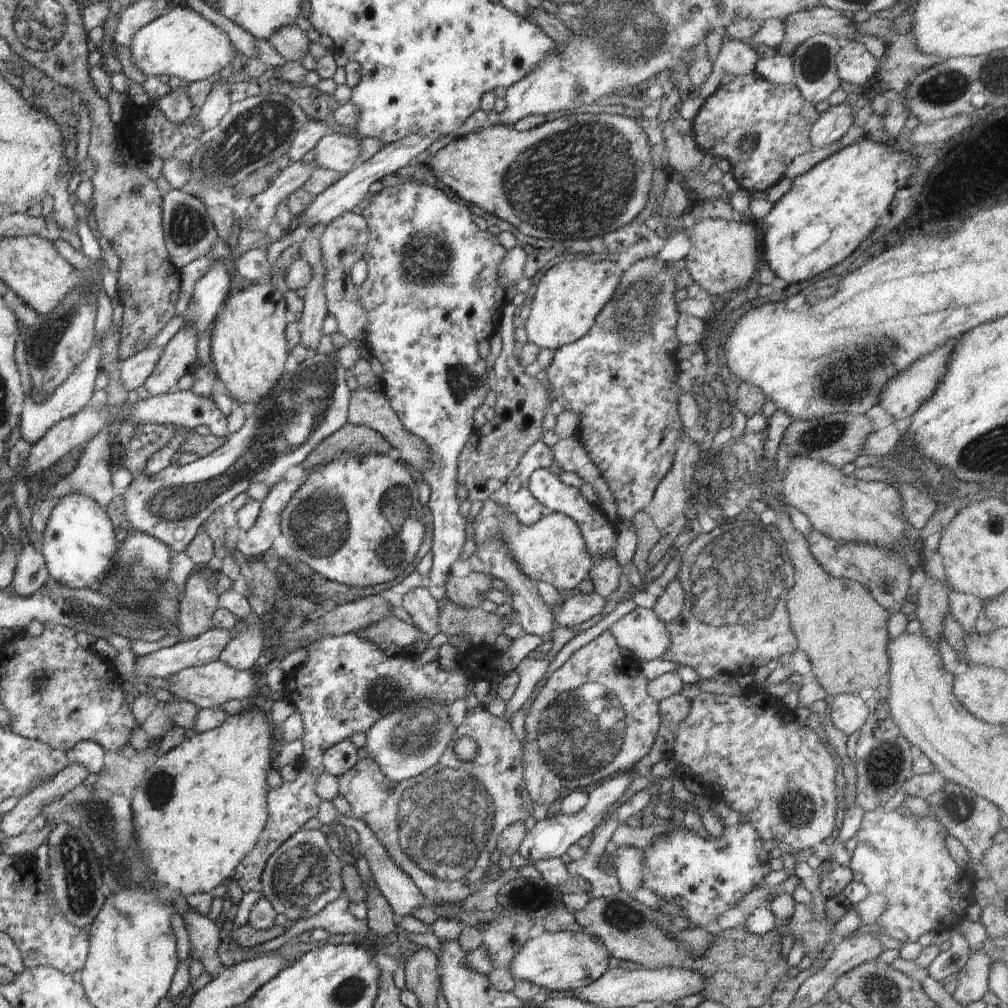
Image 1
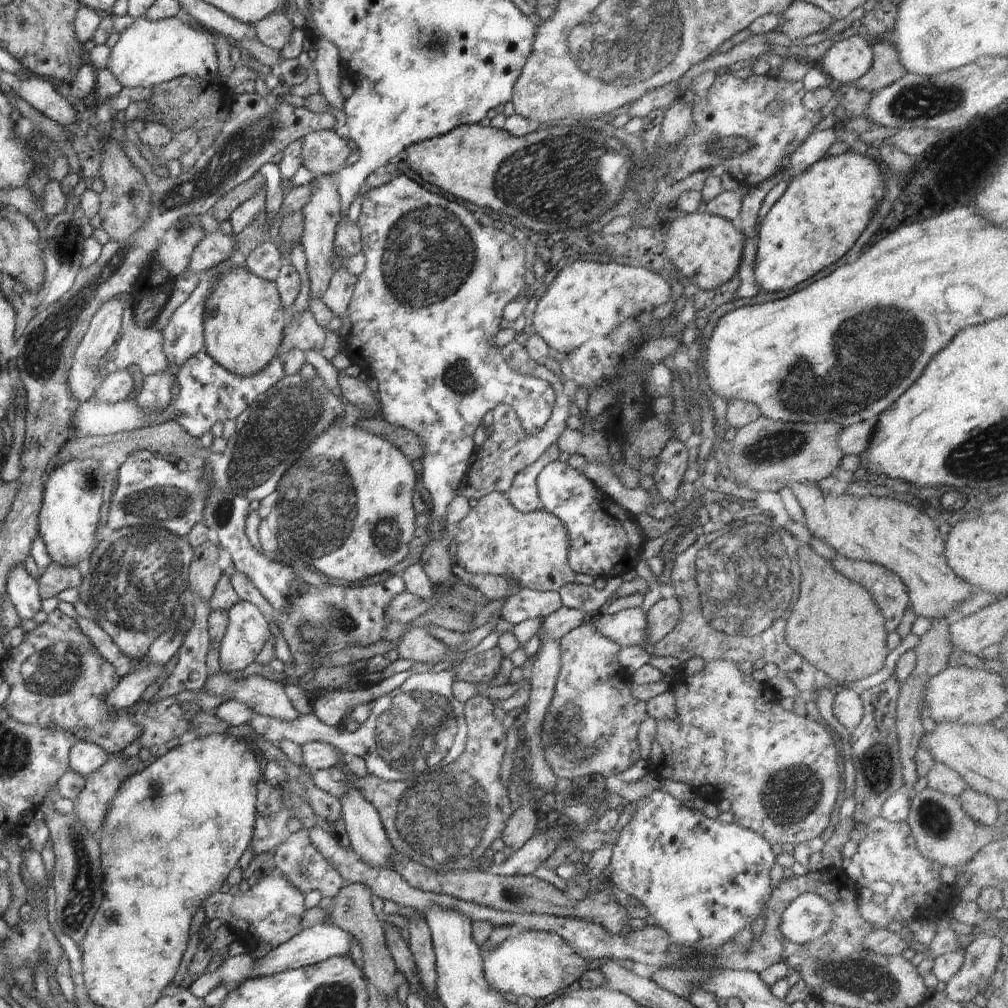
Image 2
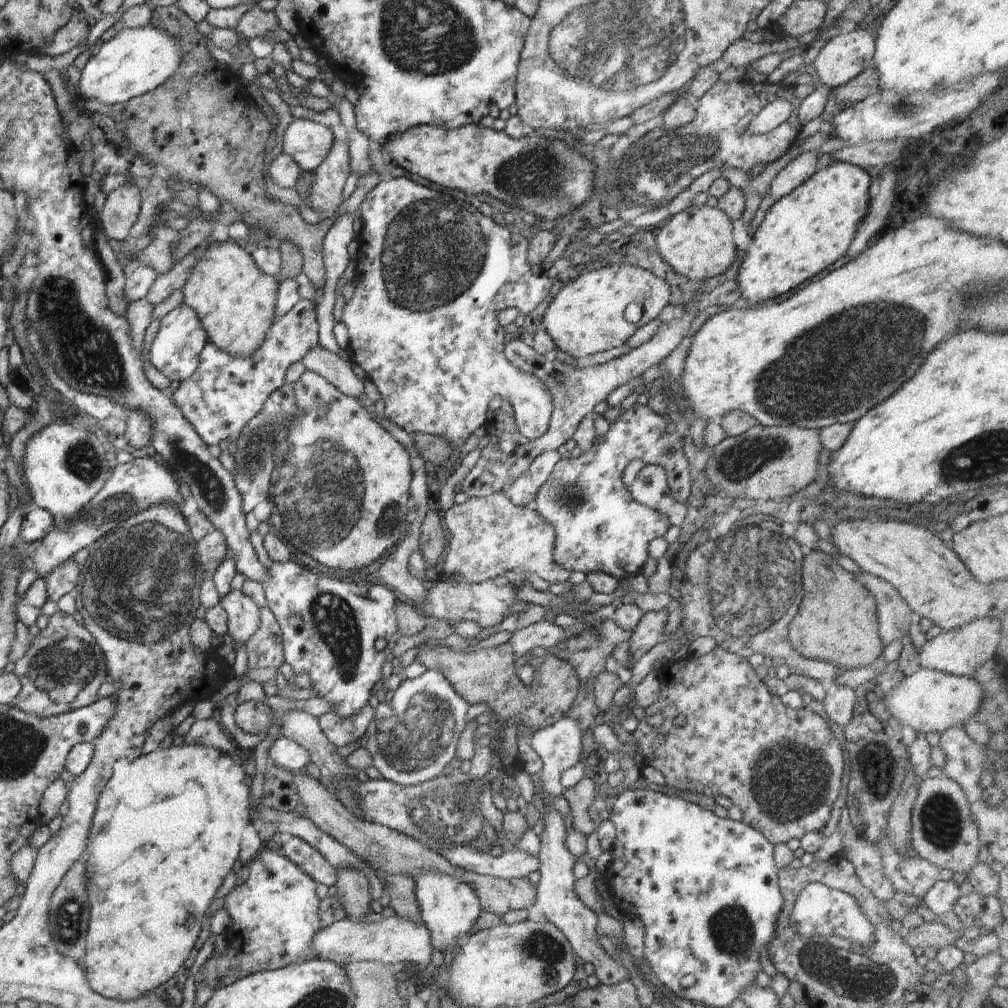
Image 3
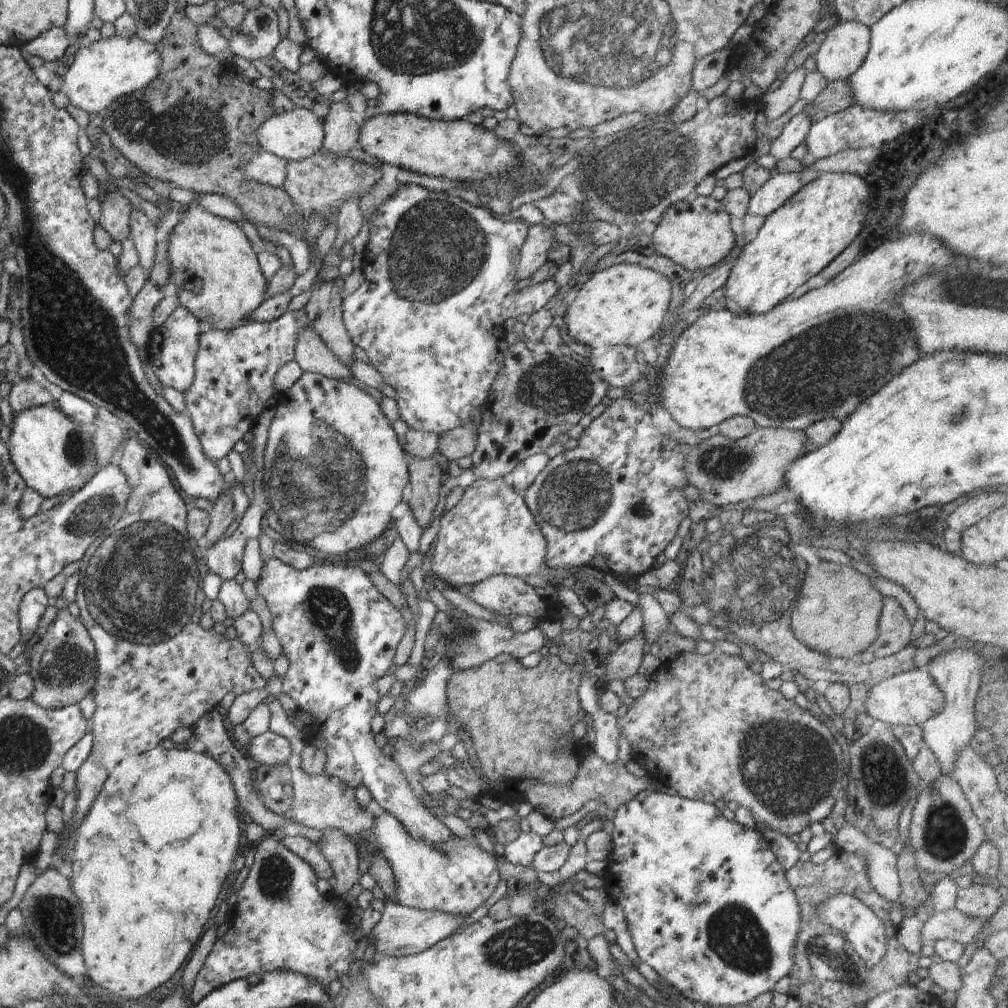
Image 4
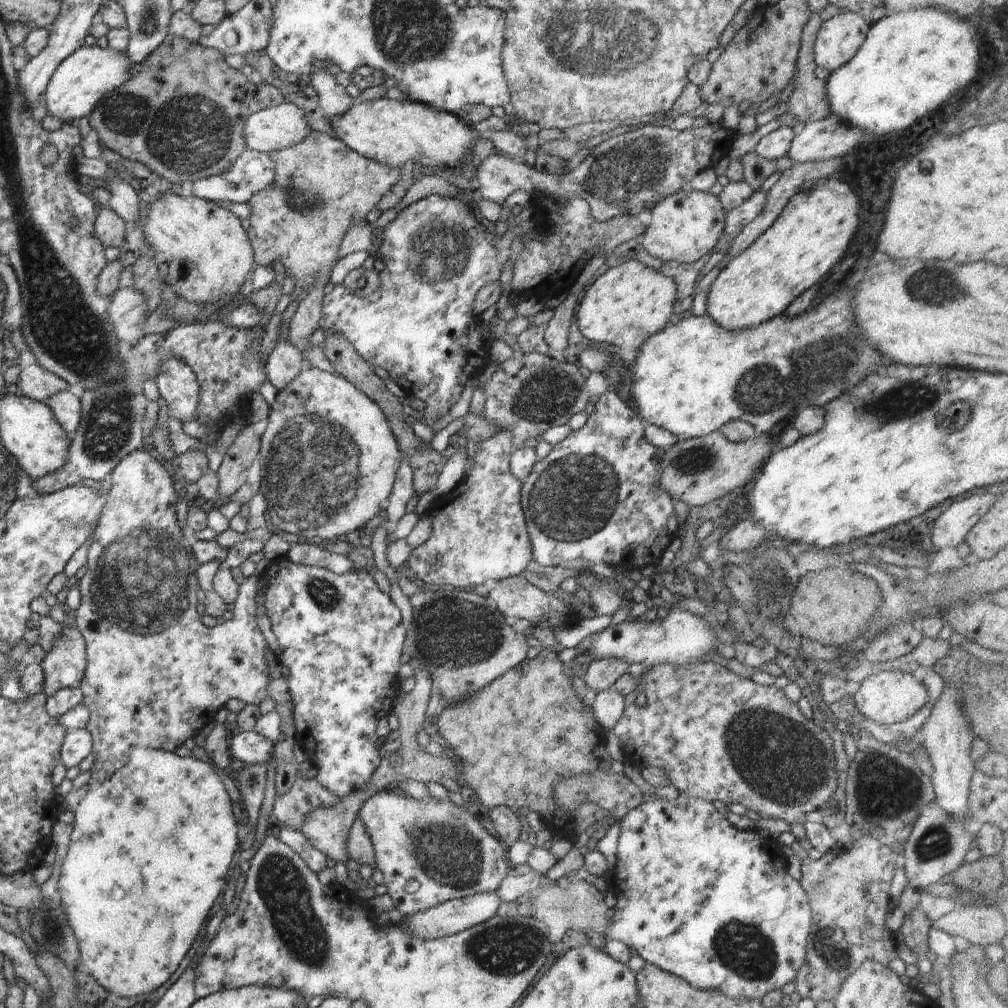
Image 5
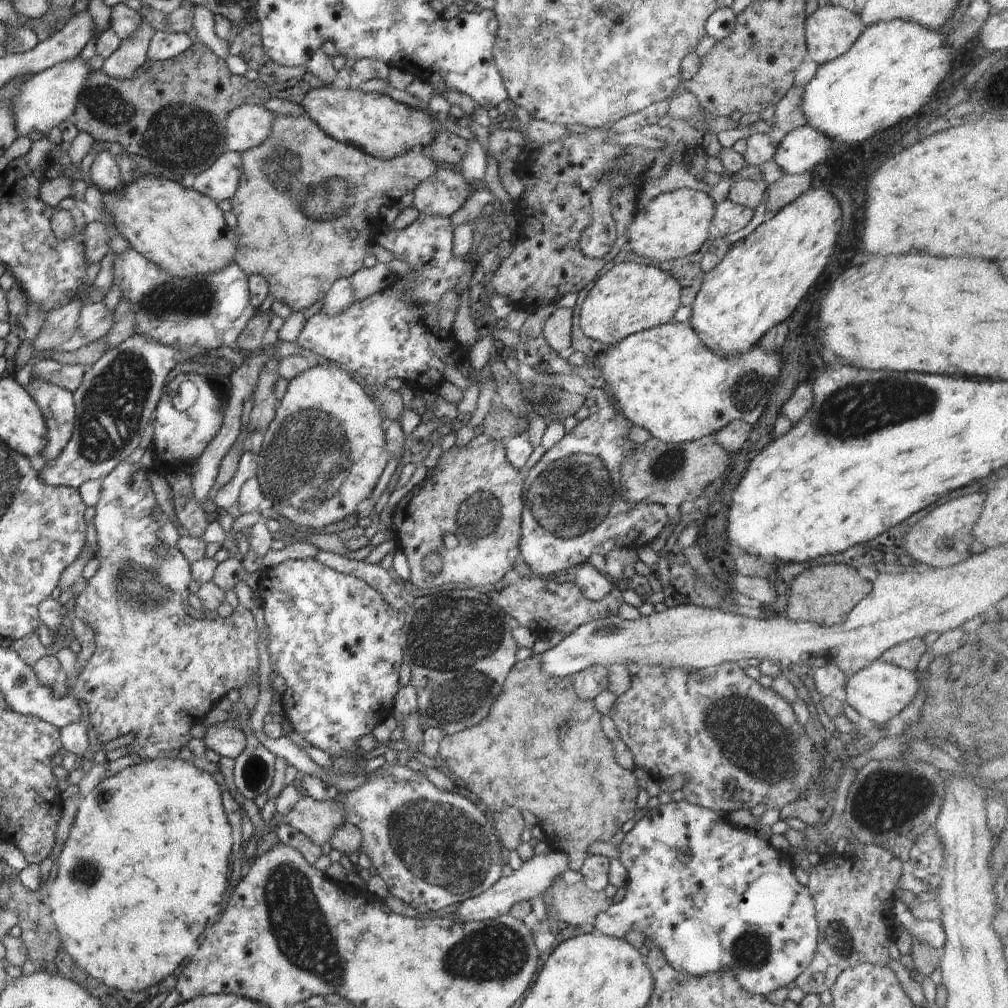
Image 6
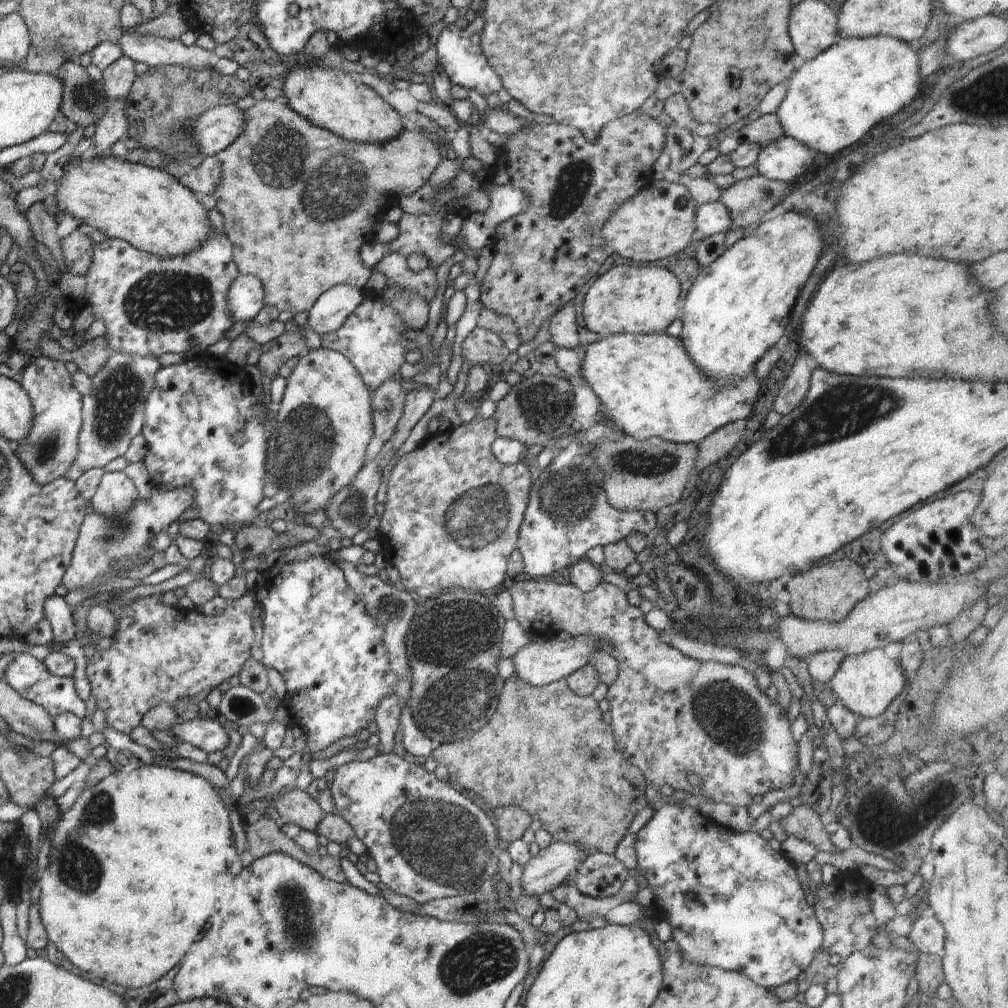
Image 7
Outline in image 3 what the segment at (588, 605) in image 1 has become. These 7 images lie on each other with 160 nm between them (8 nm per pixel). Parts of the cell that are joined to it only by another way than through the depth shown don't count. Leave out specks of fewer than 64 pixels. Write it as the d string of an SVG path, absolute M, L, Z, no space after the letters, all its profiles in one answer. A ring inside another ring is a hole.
M540 621L533 625L518 629L508 641L512 645L514 655L526 657L533 648L554 648L564 640L564 629L550 621Z

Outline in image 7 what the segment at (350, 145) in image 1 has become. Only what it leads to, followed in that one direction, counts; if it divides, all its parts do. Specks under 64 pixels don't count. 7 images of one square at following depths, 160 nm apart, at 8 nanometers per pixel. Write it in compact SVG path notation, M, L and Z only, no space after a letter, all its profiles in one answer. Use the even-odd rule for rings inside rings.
M218 105L193 121L193 139L203 156L214 157L245 131L245 116L236 105Z

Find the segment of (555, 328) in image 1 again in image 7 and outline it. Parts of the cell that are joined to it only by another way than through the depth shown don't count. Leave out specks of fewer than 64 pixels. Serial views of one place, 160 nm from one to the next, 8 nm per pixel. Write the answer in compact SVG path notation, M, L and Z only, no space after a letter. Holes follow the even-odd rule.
M613 266L597 276L584 297L583 317L586 328L598 337L632 333L635 335L664 332L681 316L681 284L664 267Z

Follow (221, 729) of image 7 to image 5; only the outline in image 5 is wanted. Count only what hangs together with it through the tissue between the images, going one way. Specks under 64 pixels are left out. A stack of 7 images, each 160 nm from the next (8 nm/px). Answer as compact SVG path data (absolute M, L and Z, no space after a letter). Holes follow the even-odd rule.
M232 731L229 754L236 764L268 764L275 752L275 744L256 732Z

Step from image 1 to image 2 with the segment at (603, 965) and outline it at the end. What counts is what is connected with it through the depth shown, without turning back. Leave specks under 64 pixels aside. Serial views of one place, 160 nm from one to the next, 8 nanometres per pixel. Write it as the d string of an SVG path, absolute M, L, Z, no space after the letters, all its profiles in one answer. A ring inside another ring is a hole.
M544 931L521 932L494 950L482 952L481 956L486 980L492 988L501 993L512 992L516 996L526 994L536 1000L574 984L586 972L589 962L561 936Z

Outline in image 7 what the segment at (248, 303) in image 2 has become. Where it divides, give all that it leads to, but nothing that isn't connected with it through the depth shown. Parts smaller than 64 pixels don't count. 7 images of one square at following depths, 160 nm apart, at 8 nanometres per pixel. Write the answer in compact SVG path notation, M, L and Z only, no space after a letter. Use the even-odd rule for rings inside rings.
M82 156L81 160L70 162L62 171L64 174L59 173L52 177L61 180L55 193L58 216L71 214L73 218L82 220L82 223L100 230L108 238L126 241L138 250L167 259L181 257L199 249L209 237L211 224L208 211L194 193L166 169L147 167L126 160L118 162L110 157Z

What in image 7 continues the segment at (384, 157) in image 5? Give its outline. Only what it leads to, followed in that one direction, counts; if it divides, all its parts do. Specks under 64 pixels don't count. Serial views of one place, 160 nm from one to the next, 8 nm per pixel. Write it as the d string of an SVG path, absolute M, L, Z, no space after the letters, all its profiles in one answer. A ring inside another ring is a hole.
M296 66L286 75L283 82L283 94L288 106L312 125L326 129L340 138L361 143L387 143L395 139L403 130L400 123L401 116L386 102L372 87L357 83L350 74L336 67L332 70L326 68L308 68Z

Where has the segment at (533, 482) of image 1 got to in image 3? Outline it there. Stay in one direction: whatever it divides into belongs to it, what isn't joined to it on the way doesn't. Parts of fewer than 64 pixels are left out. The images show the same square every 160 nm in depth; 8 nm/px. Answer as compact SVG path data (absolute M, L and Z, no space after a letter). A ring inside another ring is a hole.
M648 405L633 406L621 414L615 424L611 424L609 431L603 438L596 438L592 448L578 458L560 459L552 469L552 474L538 491L533 503L535 511L544 517L556 533L553 556L555 561L568 569L589 575L590 573L606 573L619 581L630 576L641 574L642 567L648 560L648 544L654 538L662 538L668 527L669 520L661 512L649 509L636 502L629 493L630 488L621 482L621 474L628 463L640 458L649 464L658 464L665 470L667 483L671 488L671 495L682 504L687 502L693 491L688 473L689 459L684 455L686 448L683 434L667 432L665 420Z

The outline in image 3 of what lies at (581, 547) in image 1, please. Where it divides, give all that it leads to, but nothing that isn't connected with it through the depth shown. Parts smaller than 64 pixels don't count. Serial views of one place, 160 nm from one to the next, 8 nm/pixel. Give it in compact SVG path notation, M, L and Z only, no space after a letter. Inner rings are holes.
M503 491L487 497L469 498L462 504L454 504L441 515L452 536L439 566L445 577L481 583L510 570L520 569L527 575L540 576L551 585L564 583L571 577L569 570L560 566L553 556L556 540L554 527L533 506L512 504Z

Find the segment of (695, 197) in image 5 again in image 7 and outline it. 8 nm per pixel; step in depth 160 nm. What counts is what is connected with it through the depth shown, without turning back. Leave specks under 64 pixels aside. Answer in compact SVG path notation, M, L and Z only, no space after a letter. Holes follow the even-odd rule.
M653 180L650 186L630 197L604 223L601 235L616 253L640 262L658 262L676 256L697 242L695 212L697 202L680 183Z

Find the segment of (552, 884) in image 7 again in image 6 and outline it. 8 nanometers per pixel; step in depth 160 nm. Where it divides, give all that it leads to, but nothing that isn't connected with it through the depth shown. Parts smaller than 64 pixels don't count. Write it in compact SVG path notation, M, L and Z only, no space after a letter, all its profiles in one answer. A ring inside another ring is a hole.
M551 850L544 856L534 855L527 860L514 874L509 877L502 877L496 884L493 884L486 892L478 896L462 901L456 908L454 914L458 923L478 922L494 920L500 915L508 915L510 907L520 901L530 901L543 892L553 883L556 876L561 876L568 869L568 855L562 851Z

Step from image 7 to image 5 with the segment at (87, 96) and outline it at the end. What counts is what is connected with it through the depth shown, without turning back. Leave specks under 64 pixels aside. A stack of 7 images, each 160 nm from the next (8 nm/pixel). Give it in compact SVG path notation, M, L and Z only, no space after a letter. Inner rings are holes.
M168 33L168 36L152 51L143 61L136 63L131 71L131 79L122 87L115 91L109 92L99 103L93 108L89 116L89 122L92 128L98 132L99 142L107 149L117 152L120 156L131 161L143 164L152 172L155 172L160 178L166 179L169 183L176 184L177 187L182 185L186 180L192 182L200 179L207 179L214 175L225 173L235 162L236 159L247 149L246 141L244 140L243 126L247 118L255 112L278 106L284 103L282 92L274 85L268 83L254 84L246 75L238 69L233 69L225 61L225 55L218 52L216 49L205 47L200 43L187 41L185 38Z

